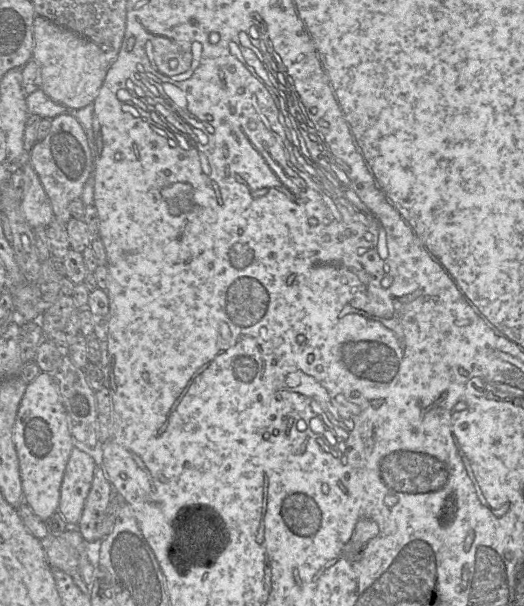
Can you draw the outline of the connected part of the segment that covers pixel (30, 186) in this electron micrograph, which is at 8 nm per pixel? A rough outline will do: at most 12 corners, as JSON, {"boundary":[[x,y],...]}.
{"boundary":[[30,162],[23,166],[23,214],[33,229],[55,220]]}

